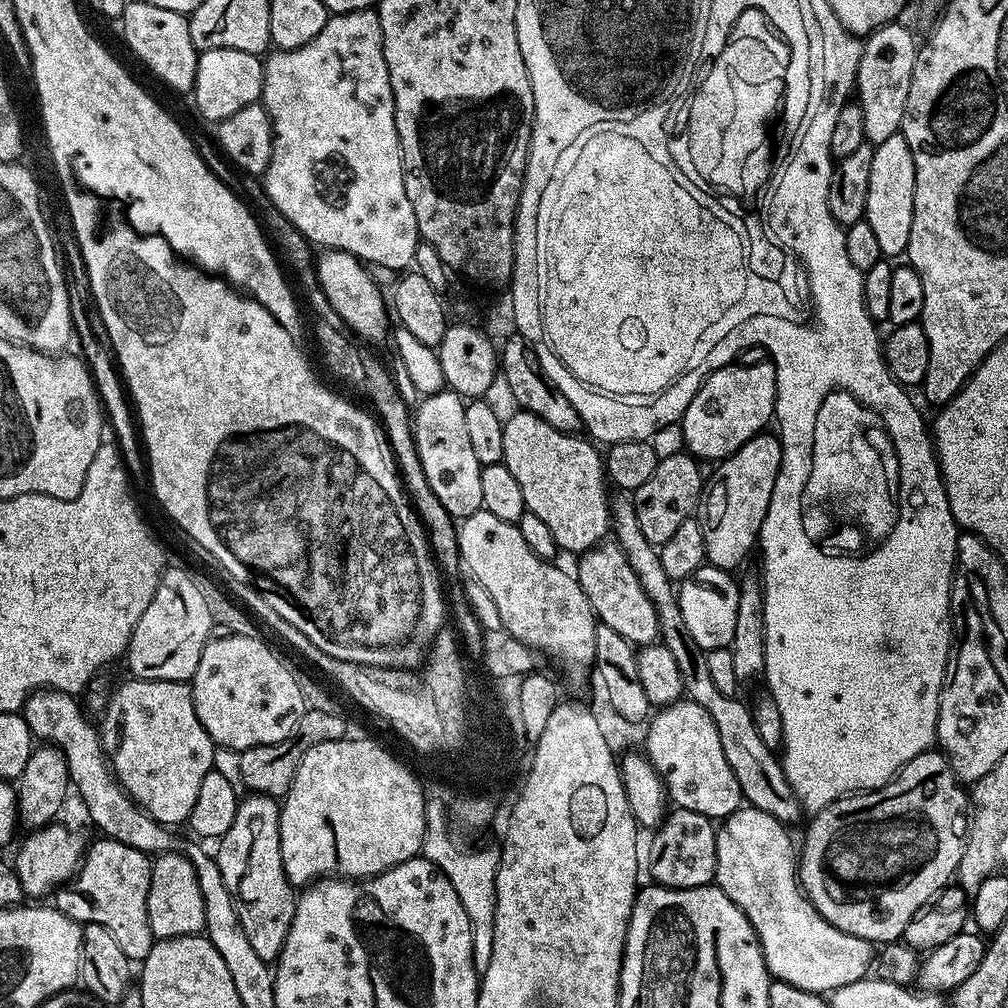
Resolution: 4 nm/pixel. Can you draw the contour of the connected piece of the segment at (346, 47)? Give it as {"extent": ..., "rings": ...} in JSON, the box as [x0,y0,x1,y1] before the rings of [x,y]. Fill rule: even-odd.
{"extent":[260,8,420,269],"rings":[[[363,8],[357,12],[338,12],[329,15],[326,26],[322,26],[322,30],[318,30],[318,34],[314,38],[310,38],[310,42],[306,42],[306,46],[273,51],[264,60],[264,85],[260,91],[260,100],[268,111],[268,117],[272,120],[272,154],[267,170],[262,173],[264,188],[268,191],[269,198],[272,199],[271,207],[278,209],[313,245],[321,244],[321,249],[348,252],[368,266],[377,264],[380,268],[411,269],[414,264],[416,245],[420,240],[420,231],[414,218],[414,206],[410,206],[410,198],[406,198],[404,163],[396,129],[394,94],[386,66],[379,11]]]}

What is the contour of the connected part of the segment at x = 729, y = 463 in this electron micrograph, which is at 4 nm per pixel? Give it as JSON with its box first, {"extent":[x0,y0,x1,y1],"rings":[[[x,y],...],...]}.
{"extent":[698,432,782,570],"rings":[[[759,432],[737,452],[719,461],[715,465],[716,473],[707,481],[698,519],[704,531],[707,563],[716,568],[736,570],[757,547],[766,506],[770,506],[770,494],[774,494],[774,478],[778,478],[778,466],[782,462],[780,437],[770,433]]]}

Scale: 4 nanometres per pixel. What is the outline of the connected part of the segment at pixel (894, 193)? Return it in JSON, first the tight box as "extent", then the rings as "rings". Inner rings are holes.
{"extent":[864,135,915,257],"rings":[[[904,135],[891,136],[886,138],[886,142],[875,145],[870,162],[870,186],[866,194],[864,219],[878,237],[878,246],[885,257],[903,257],[908,251],[910,226],[914,222],[915,181],[914,158]]]}

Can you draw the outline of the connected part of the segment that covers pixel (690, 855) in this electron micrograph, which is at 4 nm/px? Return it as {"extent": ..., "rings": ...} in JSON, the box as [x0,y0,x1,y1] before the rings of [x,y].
{"extent":[648,807,717,888],"rings":[[[673,807],[655,829],[656,837],[648,848],[652,859],[652,876],[657,885],[666,888],[701,888],[716,879],[715,844],[717,825],[694,810]]]}

